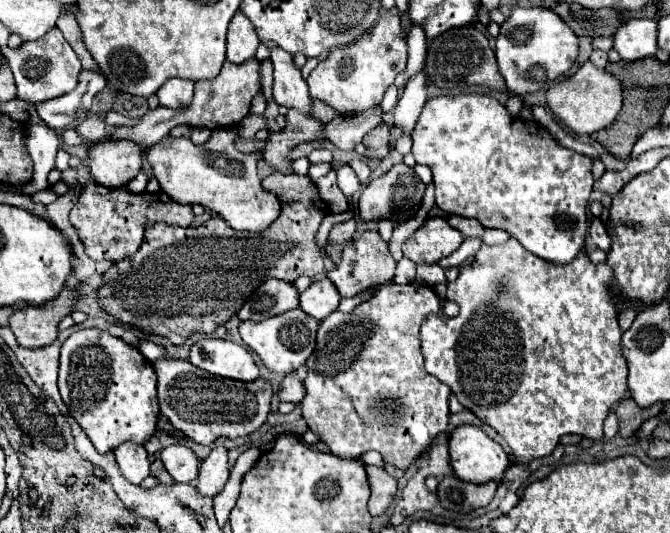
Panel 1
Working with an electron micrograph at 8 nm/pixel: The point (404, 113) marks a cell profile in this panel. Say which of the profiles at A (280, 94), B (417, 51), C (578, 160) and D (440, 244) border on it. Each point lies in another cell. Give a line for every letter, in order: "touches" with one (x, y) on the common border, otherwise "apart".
A: apart
B: touches (411, 77)
C: touches (418, 116)
D: apart

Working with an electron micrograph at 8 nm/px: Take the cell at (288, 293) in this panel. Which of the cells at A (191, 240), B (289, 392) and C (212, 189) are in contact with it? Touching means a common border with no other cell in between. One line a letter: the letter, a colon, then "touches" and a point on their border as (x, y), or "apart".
A: touches (260, 285)
B: apart
C: apart

